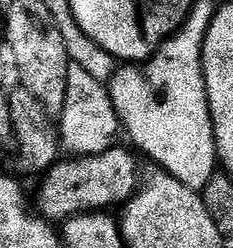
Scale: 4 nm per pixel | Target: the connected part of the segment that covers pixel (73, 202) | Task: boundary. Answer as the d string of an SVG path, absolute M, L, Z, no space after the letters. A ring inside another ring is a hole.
M114 146L101 156L59 159L41 177L37 215L47 222L65 222L74 216L84 216L87 212L110 210L113 204L121 205L129 200L139 191L144 175L138 165L139 157L129 147L119 148Z

